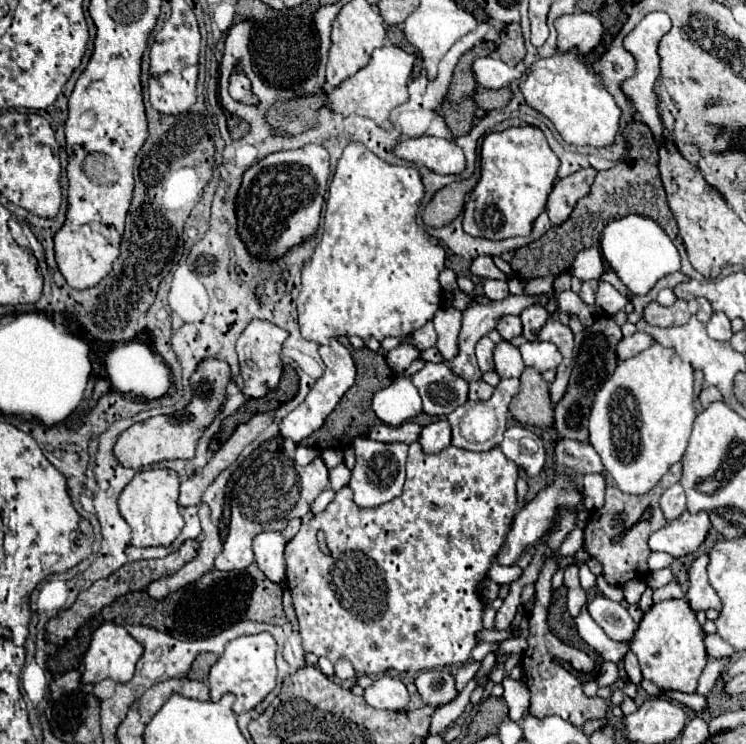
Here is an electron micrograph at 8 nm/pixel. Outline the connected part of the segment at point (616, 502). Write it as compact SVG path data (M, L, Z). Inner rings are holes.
M677 462L669 468L665 478L661 478L661 482L643 496L631 496L621 492L617 486L607 486L605 506L589 514L591 522L585 528L585 546L587 546L587 552L603 564L603 576L609 584L623 586L625 582L633 578L647 576L649 572L647 558L651 554L647 546L647 538L651 532L667 524L667 520L663 518L663 512L659 510L659 498L669 486L679 482L679 478L681 478L681 464Z

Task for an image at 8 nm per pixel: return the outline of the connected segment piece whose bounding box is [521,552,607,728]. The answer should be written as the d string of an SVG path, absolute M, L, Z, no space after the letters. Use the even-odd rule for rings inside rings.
M555 552L553 556L547 556L543 560L539 578L535 582L535 594L533 594L533 608L527 615L529 620L529 648L523 652L523 678L531 690L531 706L529 706L529 714L537 716L537 718L545 718L551 714L563 716L565 720L569 720L573 726L583 728L585 722L589 720L599 720L607 716L607 702L603 698L589 698L583 694L583 684L579 680L579 676L575 676L569 666L571 664L573 670L577 672L589 672L595 668L595 662L589 654L563 644L557 636L551 634L551 630L547 628L547 608L551 604L551 578L559 568L559 552Z

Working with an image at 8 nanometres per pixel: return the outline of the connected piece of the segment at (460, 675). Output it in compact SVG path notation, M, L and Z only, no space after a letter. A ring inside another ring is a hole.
M467 662L467 664L463 664L459 670L457 670L457 674L455 674L455 682L457 682L457 686L459 686L459 692L463 690L463 686L477 674L477 670L481 668L481 662Z

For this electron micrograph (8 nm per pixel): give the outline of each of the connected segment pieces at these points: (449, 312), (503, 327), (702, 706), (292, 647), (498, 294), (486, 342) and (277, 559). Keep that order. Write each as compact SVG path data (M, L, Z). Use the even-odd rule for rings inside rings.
M447 306L439 308L437 314L433 316L433 324L437 330L437 348L445 362L449 362L457 354L457 336L461 328L461 310Z
M501 316L497 322L497 332L503 340L511 340L521 334L521 320L517 316Z
M669 692L667 698L675 700L675 702L681 702L685 706L689 706L691 710L695 712L703 712L707 710L707 698L701 696L701 694L683 694L683 692Z
M291 632L289 638L285 640L283 658L285 658L291 666L295 666L295 668L305 666L305 652L303 652L303 648L301 648L301 636L299 636L299 632Z
M485 280L483 290L485 290L485 296L491 300L505 300L509 296L507 280Z
M483 336L479 342L477 342L477 362L479 362L479 368L481 372L487 372L487 370L493 370L493 342Z
M259 532L253 538L255 564L271 580L281 582L285 578L285 538L281 532Z

